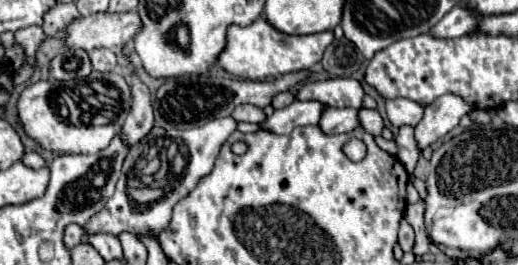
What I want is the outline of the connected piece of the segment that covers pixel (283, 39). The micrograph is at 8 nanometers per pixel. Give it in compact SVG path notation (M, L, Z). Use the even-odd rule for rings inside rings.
M259 17L247 27L231 25L231 29L227 29L227 45L223 53L219 53L217 63L229 75L237 75L251 81L263 81L263 79L291 73L291 71L311 69L321 59L325 47L331 41L333 41L331 31L313 33L313 35L285 35L277 31L271 23L267 23L265 17Z

